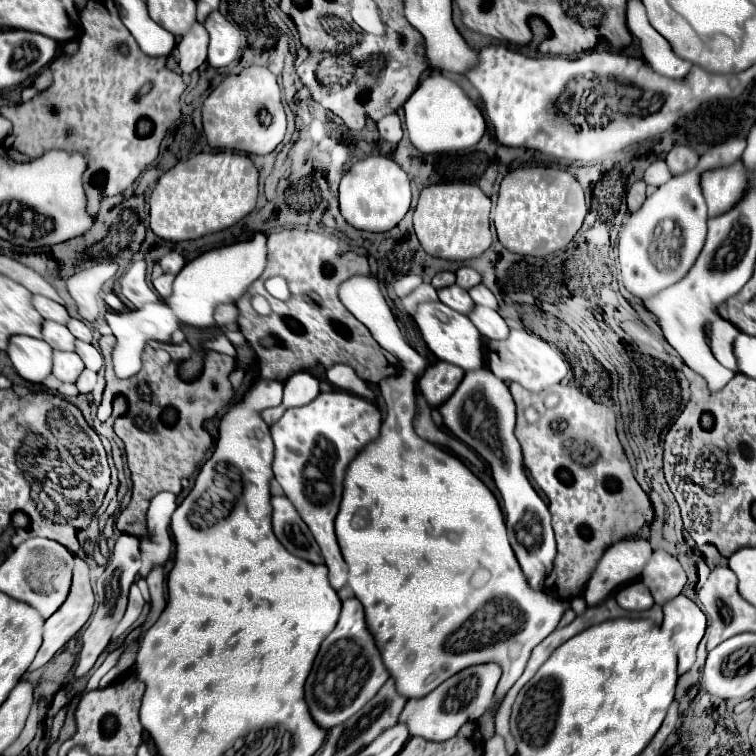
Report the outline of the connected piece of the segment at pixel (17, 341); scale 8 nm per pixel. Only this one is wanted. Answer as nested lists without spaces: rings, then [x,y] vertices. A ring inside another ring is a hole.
[[[13,336],[7,348],[17,374],[33,384],[41,384],[51,374],[51,354],[53,348],[45,340],[27,336]]]

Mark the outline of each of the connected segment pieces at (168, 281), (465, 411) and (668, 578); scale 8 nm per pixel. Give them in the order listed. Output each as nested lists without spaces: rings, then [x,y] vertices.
[[[163,274],[163,276],[159,276],[157,280],[153,280],[153,286],[155,286],[155,290],[157,290],[157,294],[159,294],[161,298],[171,296],[173,280],[175,280],[175,276],[173,276],[173,274]]]
[[[479,368],[465,374],[463,382],[457,386],[455,394],[439,406],[445,426],[467,446],[471,446],[479,456],[483,456],[493,472],[493,480],[503,498],[505,522],[513,552],[531,582],[537,590],[543,588],[547,572],[551,572],[553,558],[557,554],[555,536],[551,528],[551,512],[541,496],[535,492],[531,482],[525,476],[523,452],[513,434],[515,430],[515,402],[503,380],[499,380],[491,370]]]
[[[655,550],[643,568],[641,582],[651,590],[657,604],[665,604],[683,590],[687,574],[675,556],[667,554],[665,550]]]

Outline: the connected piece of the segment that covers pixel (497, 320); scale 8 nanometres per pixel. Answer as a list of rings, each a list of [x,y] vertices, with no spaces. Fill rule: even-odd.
[[[475,306],[469,312],[469,320],[477,326],[477,330],[489,338],[489,340],[503,340],[509,334],[509,326],[505,324],[505,320],[491,308],[485,306]]]

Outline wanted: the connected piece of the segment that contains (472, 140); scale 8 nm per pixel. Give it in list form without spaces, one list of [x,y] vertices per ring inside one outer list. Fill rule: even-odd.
[[[433,74],[421,80],[419,88],[405,102],[403,110],[409,140],[421,154],[465,150],[469,146],[475,146],[483,138],[487,128],[481,110],[467,98],[457,82],[443,74]]]

